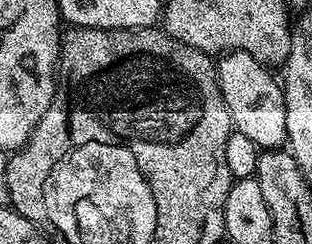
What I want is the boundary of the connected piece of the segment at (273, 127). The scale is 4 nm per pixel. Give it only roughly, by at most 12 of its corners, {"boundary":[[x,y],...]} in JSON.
{"boundary":[[249,52],[217,62],[232,127],[256,148],[287,141],[280,79]]}

